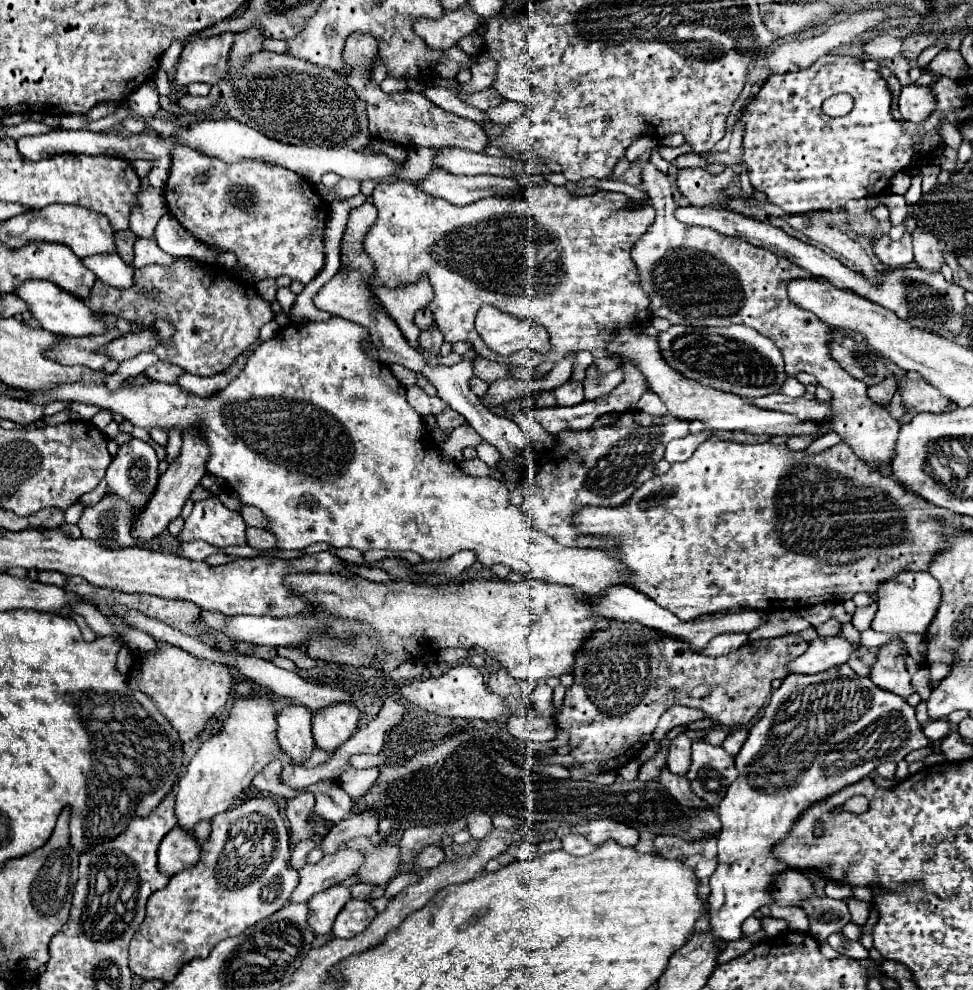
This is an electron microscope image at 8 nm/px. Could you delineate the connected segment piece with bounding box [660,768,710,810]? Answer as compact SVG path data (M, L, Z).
M668 768L662 770L660 774L660 784L682 804L682 806L688 806L688 808L694 808L694 810L708 810L710 806L692 792L690 788L690 782L686 776L676 776L672 772L668 772Z

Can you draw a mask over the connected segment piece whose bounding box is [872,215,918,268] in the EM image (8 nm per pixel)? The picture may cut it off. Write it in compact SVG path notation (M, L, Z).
M908 215L904 221L907 226L906 234L902 240L894 242L894 240L890 240L890 236L882 236L882 238L874 240L874 244L872 244L874 254L888 268L906 268L908 264L914 262L914 254L912 254L913 232L911 231L917 231L918 226L912 215Z

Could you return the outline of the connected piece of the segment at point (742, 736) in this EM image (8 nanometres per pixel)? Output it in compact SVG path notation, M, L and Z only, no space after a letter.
M742 726L742 728L736 728L734 732L730 732L728 736L726 736L726 740L724 740L724 750L730 754L730 756L736 756L738 752L740 752L740 748L742 748L742 744L744 744L744 740L746 740L746 734L748 734L748 730Z

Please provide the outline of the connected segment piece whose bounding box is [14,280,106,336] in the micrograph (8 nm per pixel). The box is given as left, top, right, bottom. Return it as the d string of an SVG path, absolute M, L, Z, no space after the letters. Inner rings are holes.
M26 280L22 282L14 294L18 298L22 298L32 316L40 322L40 326L52 334L62 334L62 336L88 336L88 334L96 334L96 332L104 332L106 324L102 320L96 320L96 314L86 306L84 300L64 292L60 286L52 284L52 282L40 282L40 280Z

